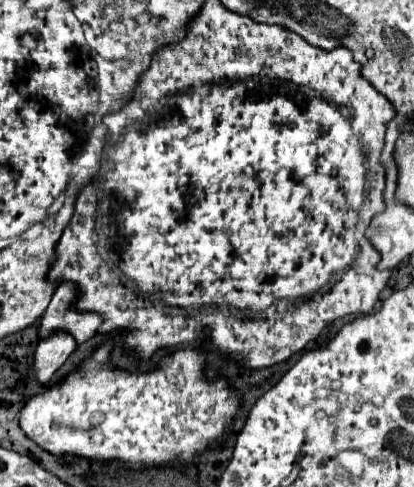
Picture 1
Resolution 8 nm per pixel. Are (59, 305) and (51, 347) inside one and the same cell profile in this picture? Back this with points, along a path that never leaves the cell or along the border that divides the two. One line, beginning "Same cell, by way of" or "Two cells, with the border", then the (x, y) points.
Two cells, with the border (39, 341), (44, 341), (46, 338), (49, 338), (54, 332), (67, 332), (75, 338), (77, 345)

